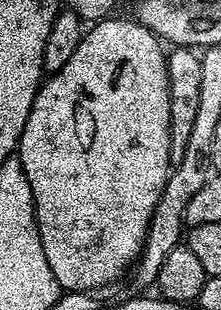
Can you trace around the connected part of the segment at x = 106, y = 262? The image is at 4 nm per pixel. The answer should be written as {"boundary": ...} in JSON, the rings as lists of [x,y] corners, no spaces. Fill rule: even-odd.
{"boundary":[[[115,17],[94,23],[65,68],[40,85],[17,147],[25,180],[33,188],[45,260],[49,260],[53,276],[67,292],[96,292],[134,267],[147,240],[153,208],[157,208],[167,175],[173,169],[171,76],[167,73],[164,43],[140,22]]]}

